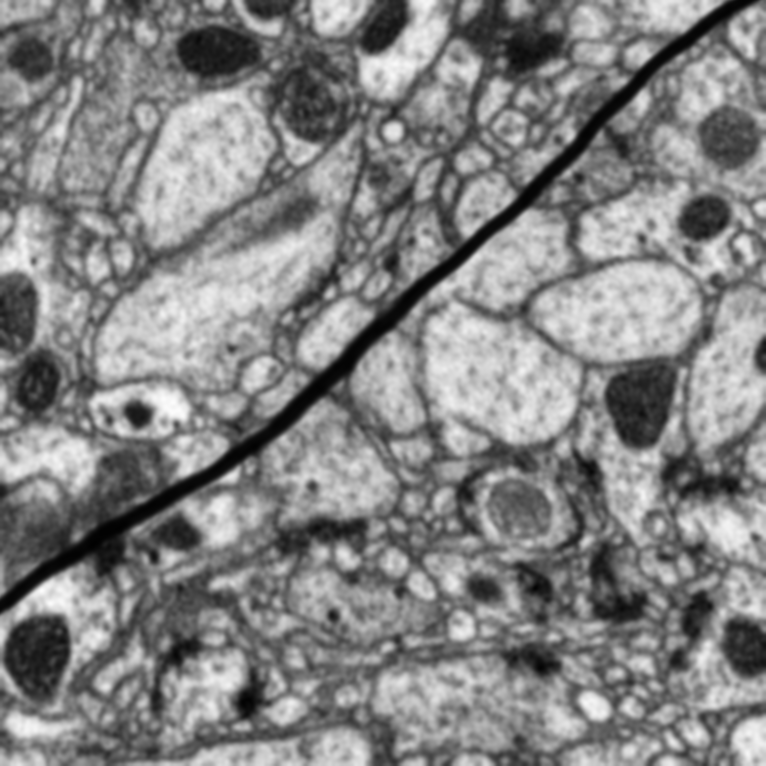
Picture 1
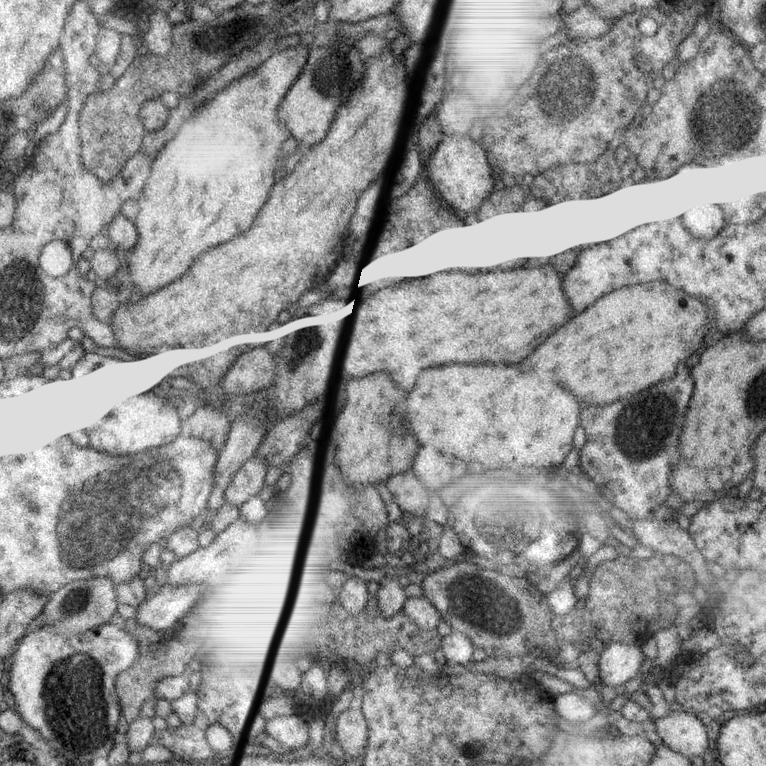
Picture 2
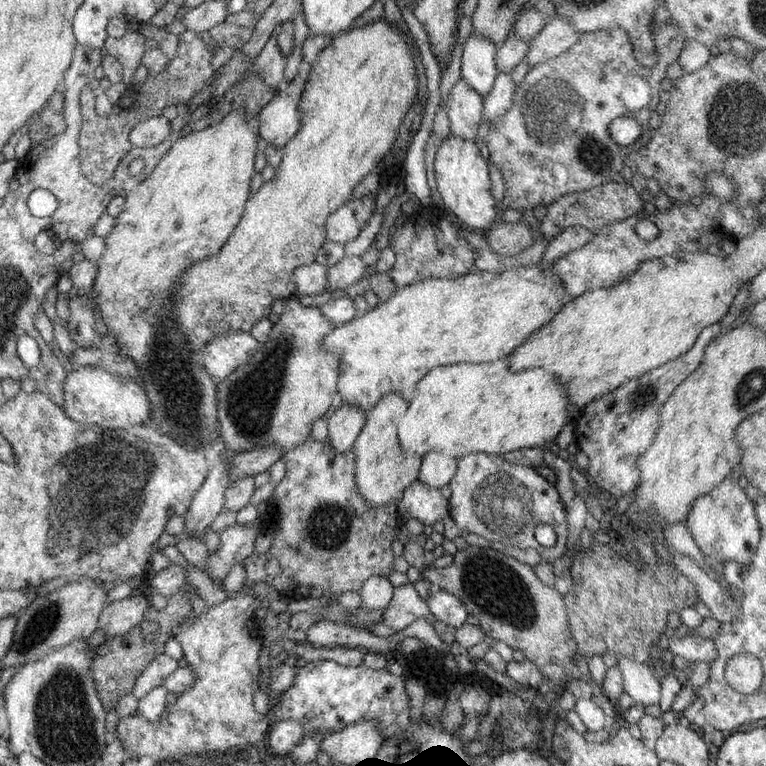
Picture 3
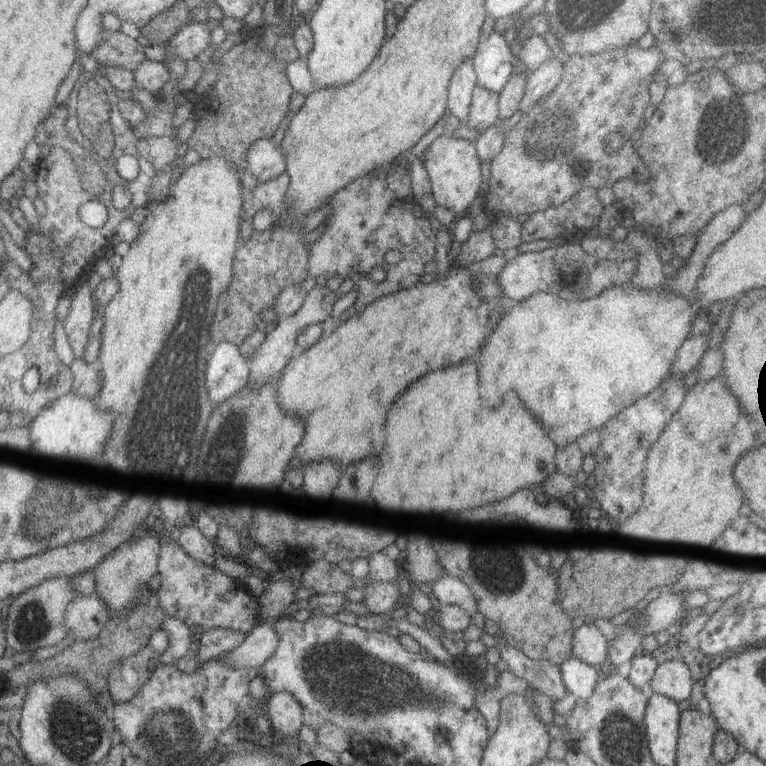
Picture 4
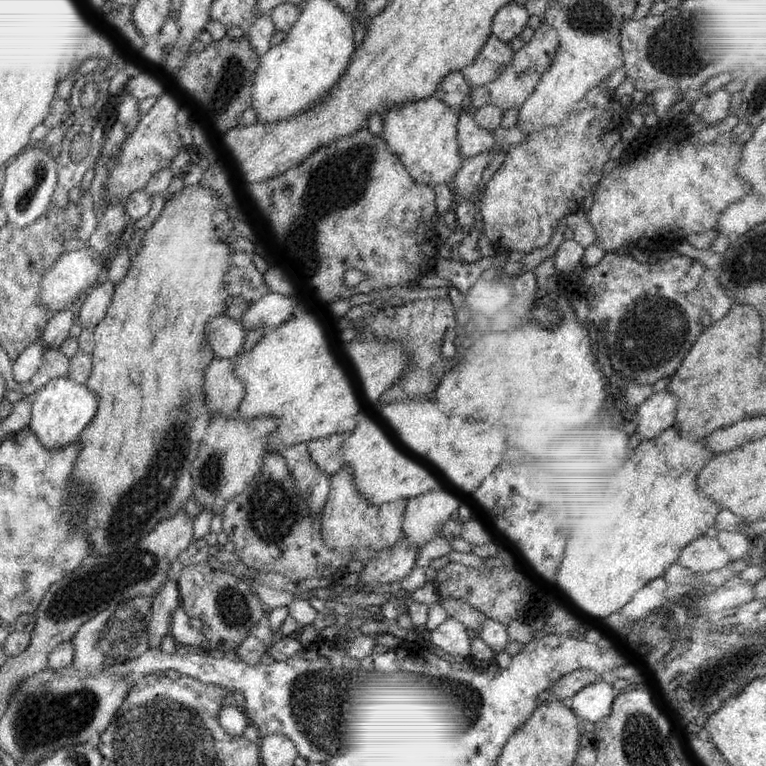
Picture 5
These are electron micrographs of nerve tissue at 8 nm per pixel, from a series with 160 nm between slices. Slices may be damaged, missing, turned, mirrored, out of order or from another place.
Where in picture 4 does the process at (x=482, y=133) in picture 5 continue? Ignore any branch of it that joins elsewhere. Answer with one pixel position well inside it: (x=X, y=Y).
(x=463, y=84)

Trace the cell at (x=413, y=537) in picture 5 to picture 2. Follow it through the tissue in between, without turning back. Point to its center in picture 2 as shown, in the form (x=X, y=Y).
(x=435, y=470)

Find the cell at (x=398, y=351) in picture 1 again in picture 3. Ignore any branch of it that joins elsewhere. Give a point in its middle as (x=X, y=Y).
(x=384, y=471)

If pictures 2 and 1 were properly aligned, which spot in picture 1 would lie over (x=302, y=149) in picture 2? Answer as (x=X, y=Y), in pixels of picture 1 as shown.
(x=285, y=172)

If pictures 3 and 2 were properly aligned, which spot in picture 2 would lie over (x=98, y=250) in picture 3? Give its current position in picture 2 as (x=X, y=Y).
(x=119, y=252)

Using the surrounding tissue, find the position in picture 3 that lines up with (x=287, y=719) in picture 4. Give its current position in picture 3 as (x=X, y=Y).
(x=284, y=755)

